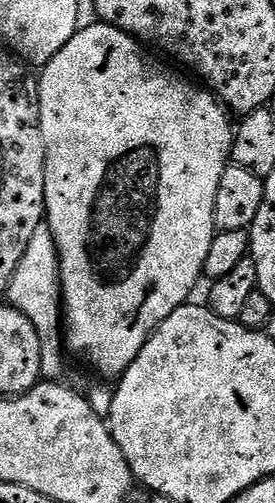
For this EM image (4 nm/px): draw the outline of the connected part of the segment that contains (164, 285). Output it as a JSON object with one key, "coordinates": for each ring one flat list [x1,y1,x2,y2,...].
{"coordinates":[[101,20,95,23,95,26,83,25,72,36,72,40,68,40,68,44,64,44,64,48,60,48,60,52,56,52,56,56,52,56,52,60,40,70,38,95,42,135,46,145,44,222,49,226,58,249,58,280,62,284,65,349,71,355,74,353,76,357,83,358,88,365,95,366,104,377,118,380,126,373,132,360,136,360,158,325,168,320,168,316,172,316,176,308,191,301,190,293,193,292,198,278,203,277,205,261,208,260,208,252,216,235,216,188,220,188,220,176,224,176,227,166,232,162,234,130,232,122,230,126,231,115,226,107,209,90,195,84,189,77,181,78,177,69,165,70,156,59,145,54,147,51,138,39,130,37,115,26,106,25]]}

